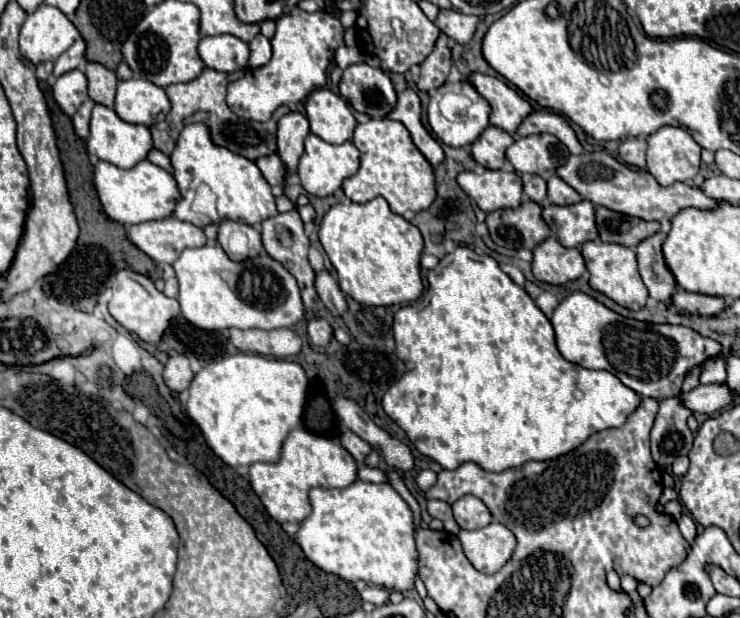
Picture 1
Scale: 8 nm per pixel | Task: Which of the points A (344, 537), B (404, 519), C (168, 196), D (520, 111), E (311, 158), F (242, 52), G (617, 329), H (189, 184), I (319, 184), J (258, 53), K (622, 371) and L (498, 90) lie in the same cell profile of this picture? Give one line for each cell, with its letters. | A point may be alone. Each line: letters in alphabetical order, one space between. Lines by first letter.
A B
C
D L
E I
F
G K
H
J

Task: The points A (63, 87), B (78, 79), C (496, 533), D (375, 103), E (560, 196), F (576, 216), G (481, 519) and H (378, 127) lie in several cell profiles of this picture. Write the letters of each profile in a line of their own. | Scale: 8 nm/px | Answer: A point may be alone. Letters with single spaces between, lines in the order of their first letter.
A B
C
D
E
F
G
H

